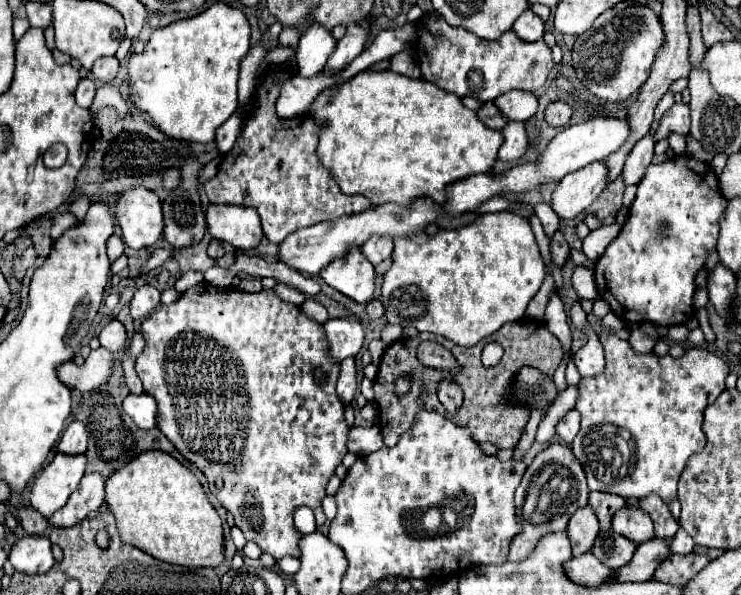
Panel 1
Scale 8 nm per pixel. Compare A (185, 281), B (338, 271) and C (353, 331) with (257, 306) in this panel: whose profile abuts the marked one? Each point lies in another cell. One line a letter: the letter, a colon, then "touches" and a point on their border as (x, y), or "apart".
A: touches (192, 286)
B: apart
C: touches (328, 345)

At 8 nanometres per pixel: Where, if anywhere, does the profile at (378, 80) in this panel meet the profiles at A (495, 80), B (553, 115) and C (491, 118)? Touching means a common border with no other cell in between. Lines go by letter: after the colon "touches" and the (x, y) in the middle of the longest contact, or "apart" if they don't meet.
A: touches (441, 88)
B: apart
C: touches (486, 124)

